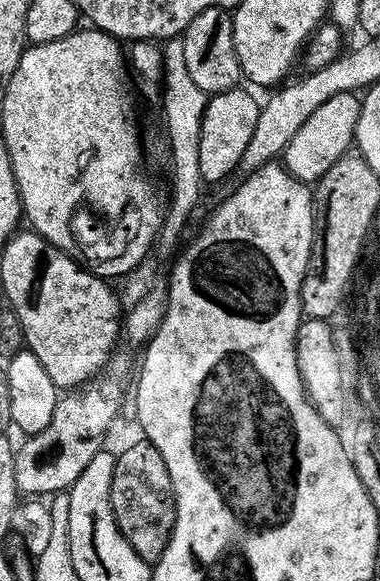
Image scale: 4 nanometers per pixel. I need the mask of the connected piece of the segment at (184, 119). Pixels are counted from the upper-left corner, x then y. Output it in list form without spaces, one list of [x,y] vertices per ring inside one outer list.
[[[181,36],[170,38],[161,46],[162,50],[162,107],[166,117],[166,127],[170,139],[170,155],[172,157],[172,183],[170,189],[170,207],[167,206],[163,223],[155,240],[153,251],[138,265],[137,269],[131,270],[131,277],[121,290],[121,300],[127,305],[135,305],[147,294],[147,289],[154,284],[159,276],[159,269],[166,258],[173,256],[177,250],[178,239],[195,209],[204,182],[200,175],[200,127],[203,121],[203,111],[206,107],[206,94],[195,85],[186,68],[184,56],[184,43]]]

